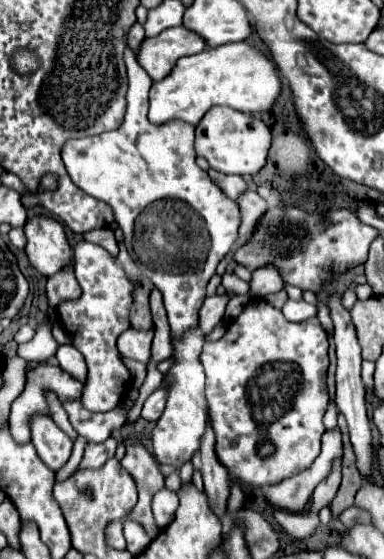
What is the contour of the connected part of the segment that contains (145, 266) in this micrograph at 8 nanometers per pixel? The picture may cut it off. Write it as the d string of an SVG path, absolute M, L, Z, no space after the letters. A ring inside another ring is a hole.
M125 49L129 77L127 113L117 131L69 139L61 157L65 169L85 193L111 205L125 235L125 247L141 273L161 291L167 309L171 337L181 339L185 331L199 325L199 309L207 297L207 283L219 261L231 251L241 211L195 163L195 127L185 121L151 125L147 119L149 75L137 65L135 53ZM201 219L209 237L201 237ZM143 249L143 251L139 251ZM143 253L143 255L139 255Z

